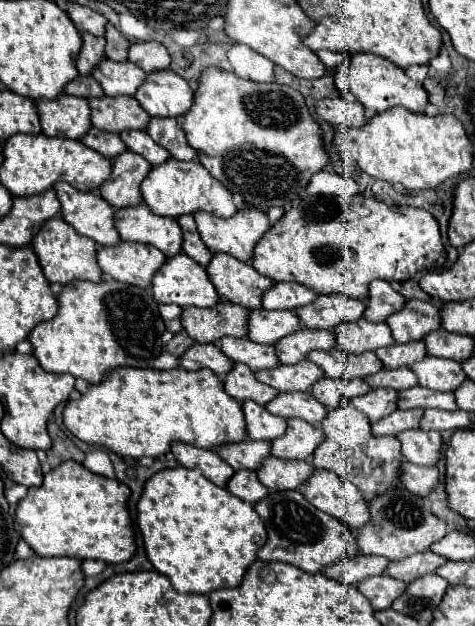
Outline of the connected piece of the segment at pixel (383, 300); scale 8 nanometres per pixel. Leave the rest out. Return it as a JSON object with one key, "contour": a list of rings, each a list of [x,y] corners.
{"contour":[[[376,280],[370,284],[370,296],[368,296],[368,308],[364,312],[364,318],[368,322],[386,322],[388,314],[394,314],[396,310],[404,308],[406,298],[396,292],[388,282]]]}

